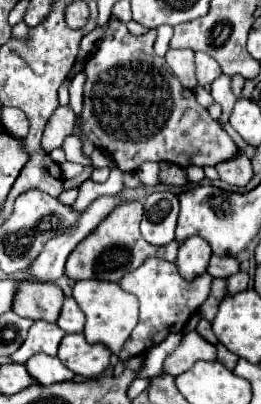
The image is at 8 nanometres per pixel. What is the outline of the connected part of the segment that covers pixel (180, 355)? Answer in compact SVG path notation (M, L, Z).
M191 330L187 334L183 334L181 344L167 356L167 360L161 368L161 376L163 374L179 376L185 370L189 370L193 366L193 362L197 362L197 360L215 360L215 358L217 358L215 346L209 344L195 330Z

